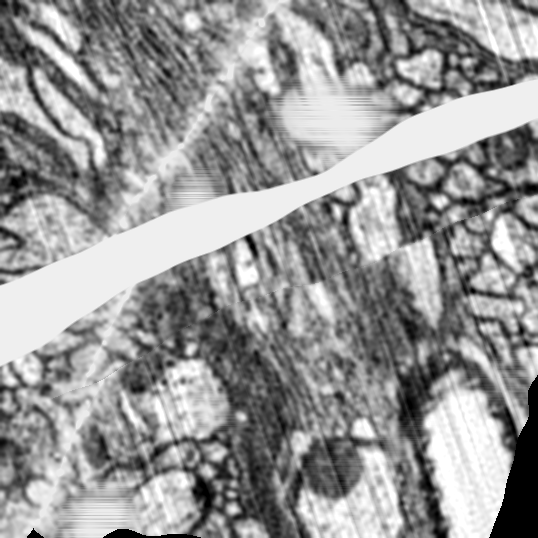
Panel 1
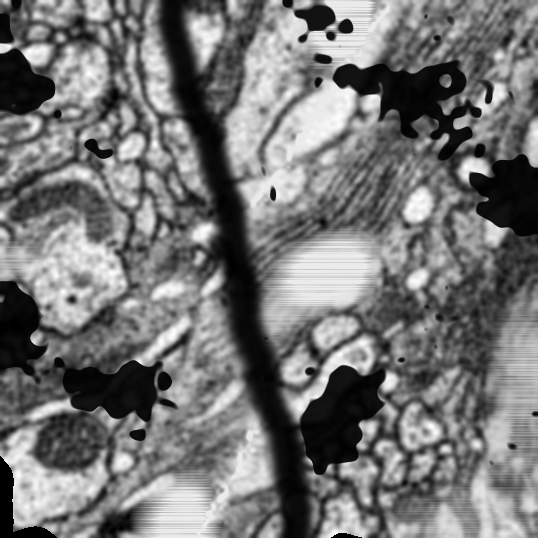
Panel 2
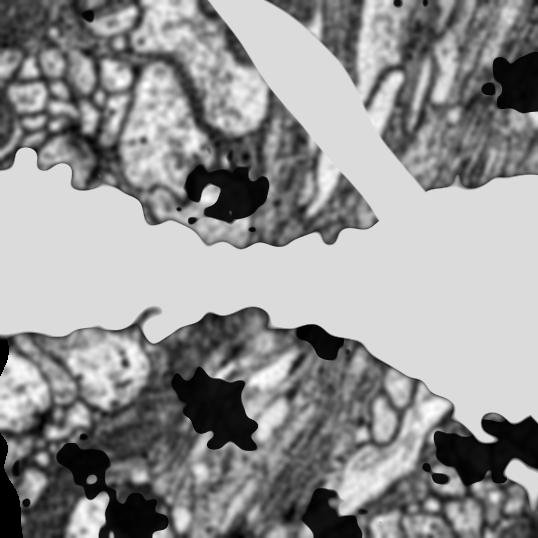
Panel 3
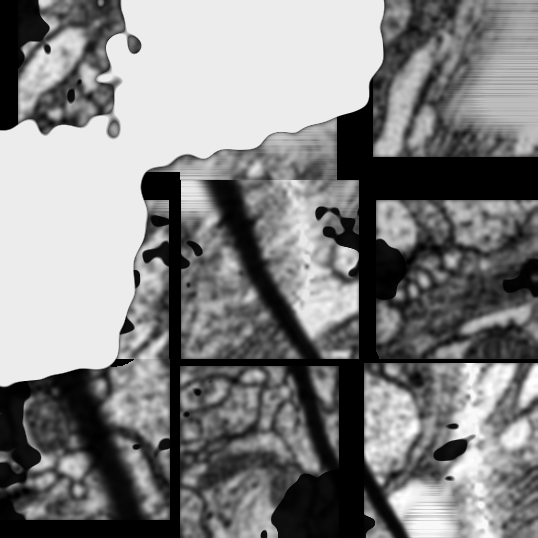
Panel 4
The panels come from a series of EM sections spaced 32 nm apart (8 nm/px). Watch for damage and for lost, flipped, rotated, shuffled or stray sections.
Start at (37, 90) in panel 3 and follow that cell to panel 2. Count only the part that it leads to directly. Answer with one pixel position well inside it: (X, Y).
(52, 2)

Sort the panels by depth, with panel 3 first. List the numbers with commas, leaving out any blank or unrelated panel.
3, 1, 4, 2

